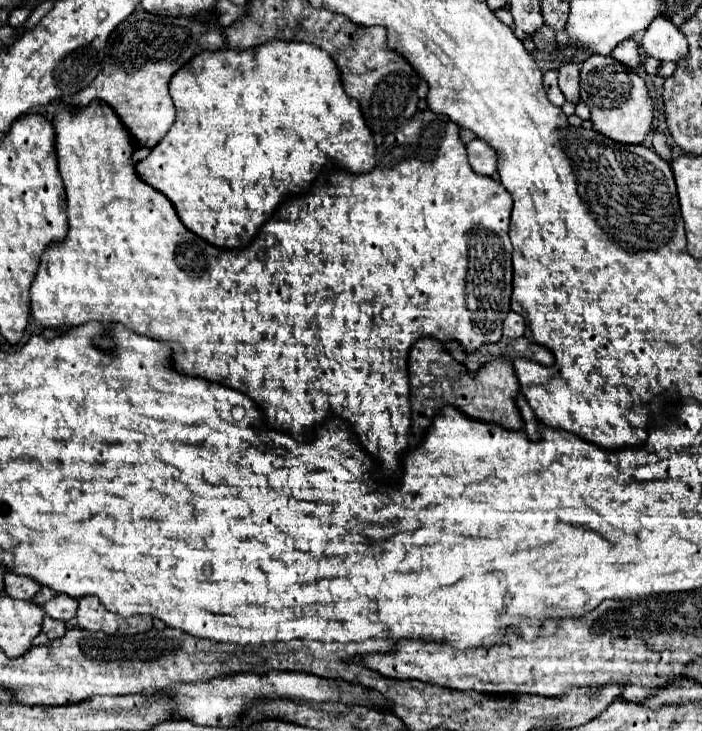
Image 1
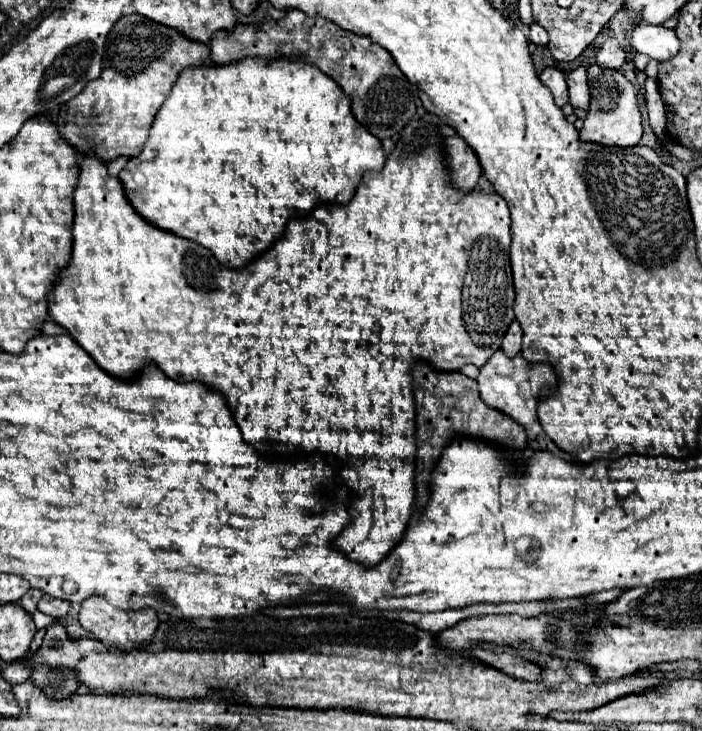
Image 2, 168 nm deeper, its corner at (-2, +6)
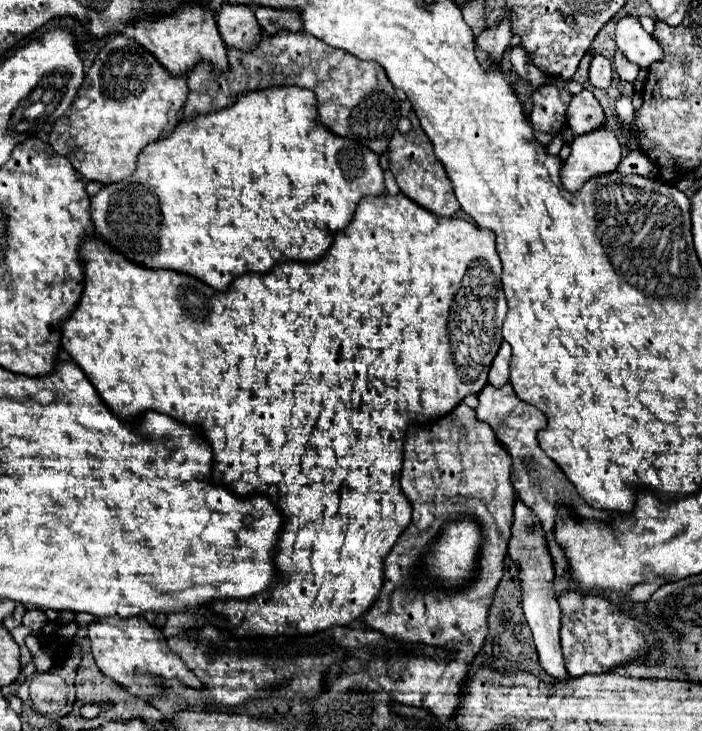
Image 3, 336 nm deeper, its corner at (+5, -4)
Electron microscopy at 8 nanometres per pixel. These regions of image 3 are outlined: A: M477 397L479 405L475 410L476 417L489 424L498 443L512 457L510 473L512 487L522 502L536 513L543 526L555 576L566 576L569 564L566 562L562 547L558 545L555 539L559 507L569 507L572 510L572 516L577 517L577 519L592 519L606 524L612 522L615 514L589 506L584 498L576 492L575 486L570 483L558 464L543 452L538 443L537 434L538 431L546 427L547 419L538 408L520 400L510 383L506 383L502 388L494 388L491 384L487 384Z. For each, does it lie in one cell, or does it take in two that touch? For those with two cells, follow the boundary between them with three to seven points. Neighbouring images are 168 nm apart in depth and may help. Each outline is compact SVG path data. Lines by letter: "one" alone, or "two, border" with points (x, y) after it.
A: one

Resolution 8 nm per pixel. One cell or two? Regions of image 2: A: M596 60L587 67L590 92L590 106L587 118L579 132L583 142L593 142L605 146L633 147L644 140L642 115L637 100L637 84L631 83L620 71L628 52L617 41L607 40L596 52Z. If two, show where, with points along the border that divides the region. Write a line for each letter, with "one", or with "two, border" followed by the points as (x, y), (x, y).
A: two, border (595, 62), (600, 66), (619, 69)

